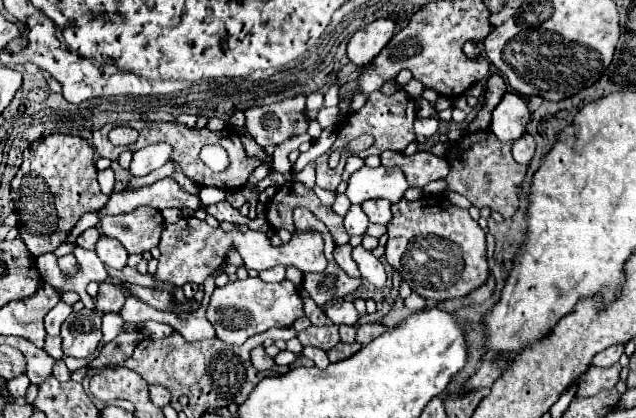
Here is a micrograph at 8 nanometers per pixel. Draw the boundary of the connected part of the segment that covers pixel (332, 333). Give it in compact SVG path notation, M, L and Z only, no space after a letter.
M309 326L297 334L303 346L315 346L321 350L331 350L339 342L339 326Z

